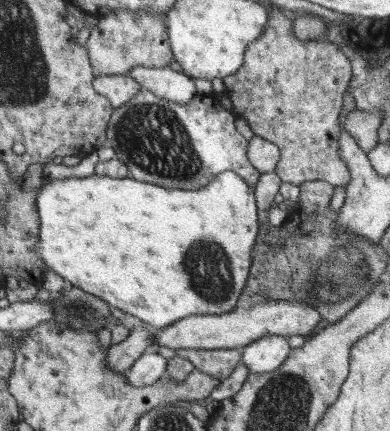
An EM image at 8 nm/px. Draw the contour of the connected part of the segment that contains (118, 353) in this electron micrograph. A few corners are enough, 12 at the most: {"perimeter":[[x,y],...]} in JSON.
{"perimeter":[[141,326],[108,348],[106,365],[126,374],[156,338]]}

